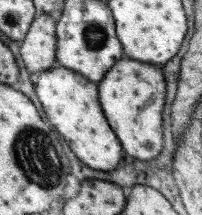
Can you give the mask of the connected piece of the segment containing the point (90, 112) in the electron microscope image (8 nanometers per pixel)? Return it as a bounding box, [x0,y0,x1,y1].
[33,65,125,172]

